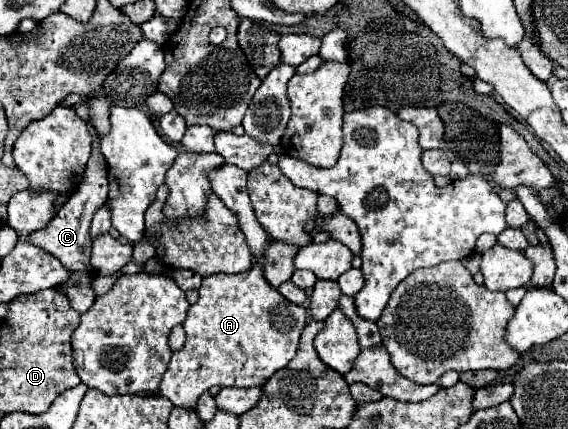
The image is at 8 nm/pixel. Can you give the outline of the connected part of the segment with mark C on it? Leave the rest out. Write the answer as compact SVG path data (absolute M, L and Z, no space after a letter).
M95 134L95 140L93 140L93 152L91 152L91 158L87 162L87 168L85 168L85 176L79 184L79 188L75 190L75 194L69 196L69 200L61 206L61 210L55 214L55 218L49 222L47 228L31 234L31 244L33 246L39 246L43 248L45 252L53 254L55 258L61 260L61 264L73 272L71 280L61 284L59 290L63 294L67 294L71 306L77 310L77 312L87 312L91 308L91 304L95 302L95 294L91 290L91 282L95 280L97 272L91 268L91 262L89 262L89 256L91 256L91 238L89 238L89 224L91 224L91 218L93 214L99 210L99 206L105 204L107 200L107 164L105 164L105 158L103 158L103 152L99 150L99 142L101 142L101 136Z

